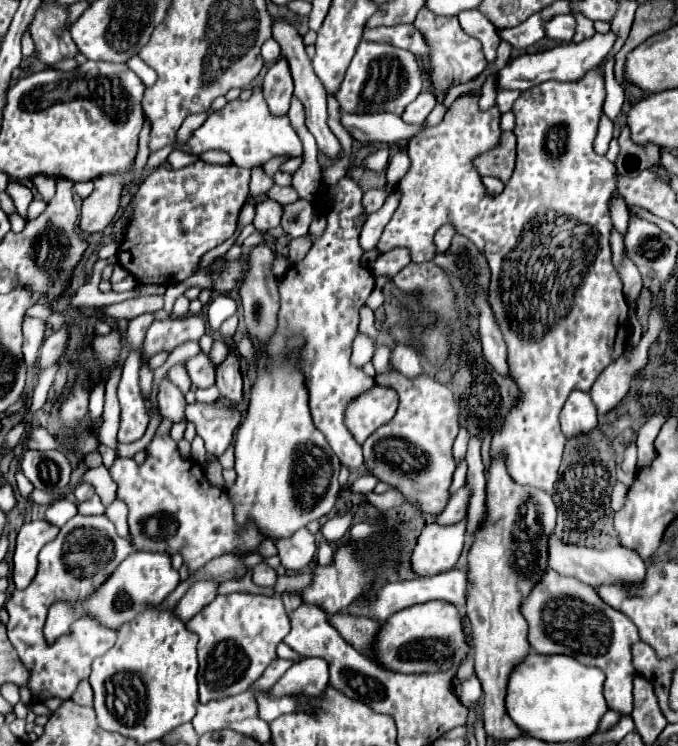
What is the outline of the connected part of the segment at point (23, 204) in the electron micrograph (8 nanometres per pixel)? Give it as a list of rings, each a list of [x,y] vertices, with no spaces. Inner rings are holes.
[[[10,180],[6,192],[8,192],[10,198],[14,200],[16,212],[26,220],[26,210],[28,210],[28,204],[32,202],[32,190],[30,190],[26,184],[18,182],[18,180]]]

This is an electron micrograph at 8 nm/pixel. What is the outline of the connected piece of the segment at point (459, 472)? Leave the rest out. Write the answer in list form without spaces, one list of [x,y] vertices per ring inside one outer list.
[[[458,464],[456,472],[454,472],[454,482],[450,486],[450,496],[454,496],[456,490],[464,486],[464,480],[466,480],[466,464]]]

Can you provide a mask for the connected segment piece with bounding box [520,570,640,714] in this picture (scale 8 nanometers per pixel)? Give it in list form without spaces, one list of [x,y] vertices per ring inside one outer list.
[[[546,570],[546,576],[542,576],[530,596],[520,604],[520,612],[530,626],[528,642],[538,654],[566,654],[586,666],[604,670],[604,698],[608,708],[616,708],[622,714],[632,712],[634,666],[630,648],[640,638],[636,626],[626,614],[604,604],[588,584],[554,570]]]

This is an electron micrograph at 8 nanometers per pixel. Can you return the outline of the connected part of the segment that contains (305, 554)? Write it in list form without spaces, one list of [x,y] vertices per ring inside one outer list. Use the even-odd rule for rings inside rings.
[[[308,528],[298,530],[288,540],[278,540],[276,548],[278,548],[278,556],[280,556],[282,566],[290,572],[306,570],[310,566],[310,562],[314,560],[316,550],[318,550],[316,538]]]

